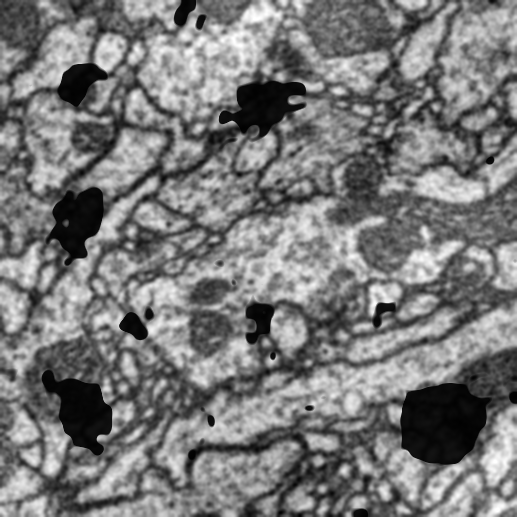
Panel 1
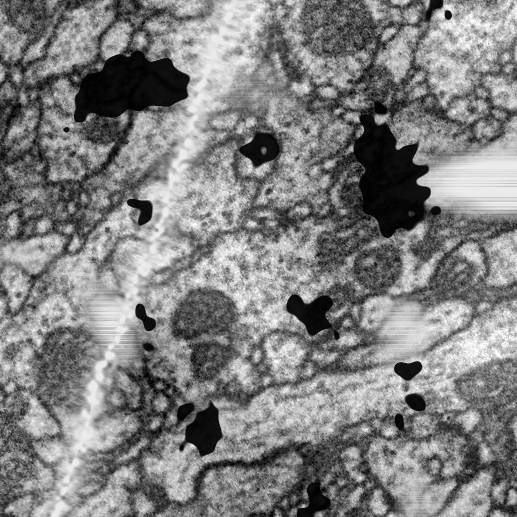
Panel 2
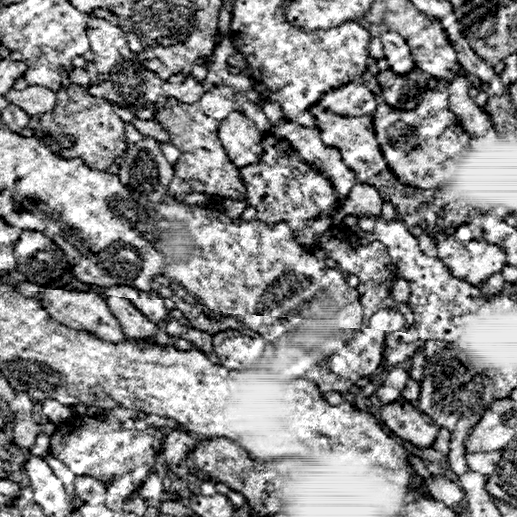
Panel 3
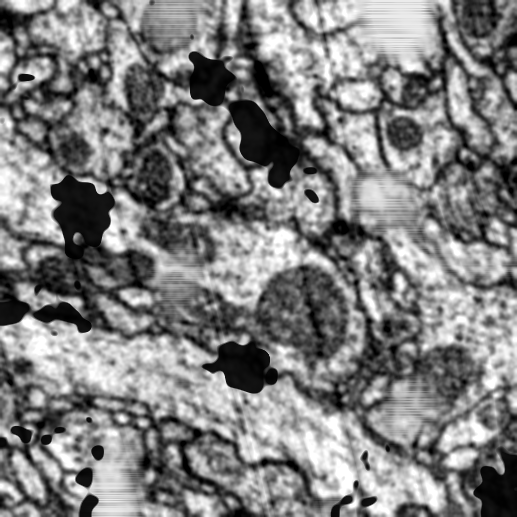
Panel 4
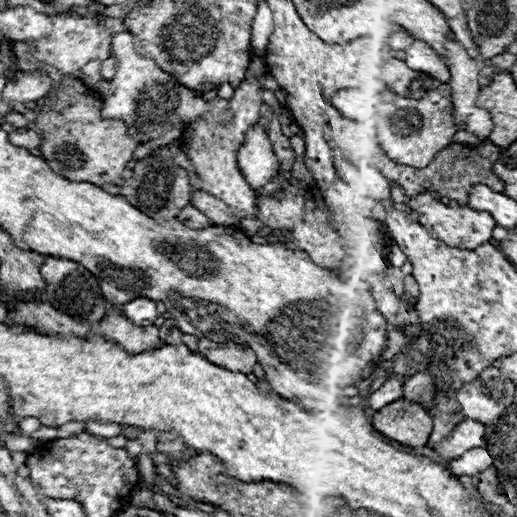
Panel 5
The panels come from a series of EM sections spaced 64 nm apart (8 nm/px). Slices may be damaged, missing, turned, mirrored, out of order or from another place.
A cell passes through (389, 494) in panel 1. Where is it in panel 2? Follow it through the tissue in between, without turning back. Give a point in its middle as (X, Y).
(378, 504)

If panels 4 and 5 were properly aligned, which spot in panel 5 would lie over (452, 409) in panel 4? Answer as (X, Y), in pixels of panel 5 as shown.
(455, 381)

